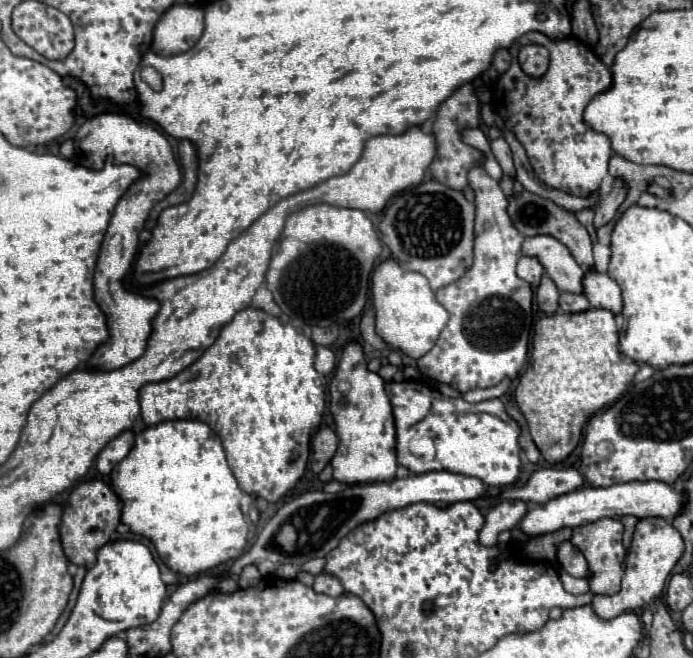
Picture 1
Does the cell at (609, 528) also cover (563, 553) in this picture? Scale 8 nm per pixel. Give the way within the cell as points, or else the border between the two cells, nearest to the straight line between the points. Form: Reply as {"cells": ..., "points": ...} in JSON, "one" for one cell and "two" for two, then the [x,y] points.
{"cells":"two","points":[[570,541],[583,553],[589,564],[590,579],[588,580]]}

